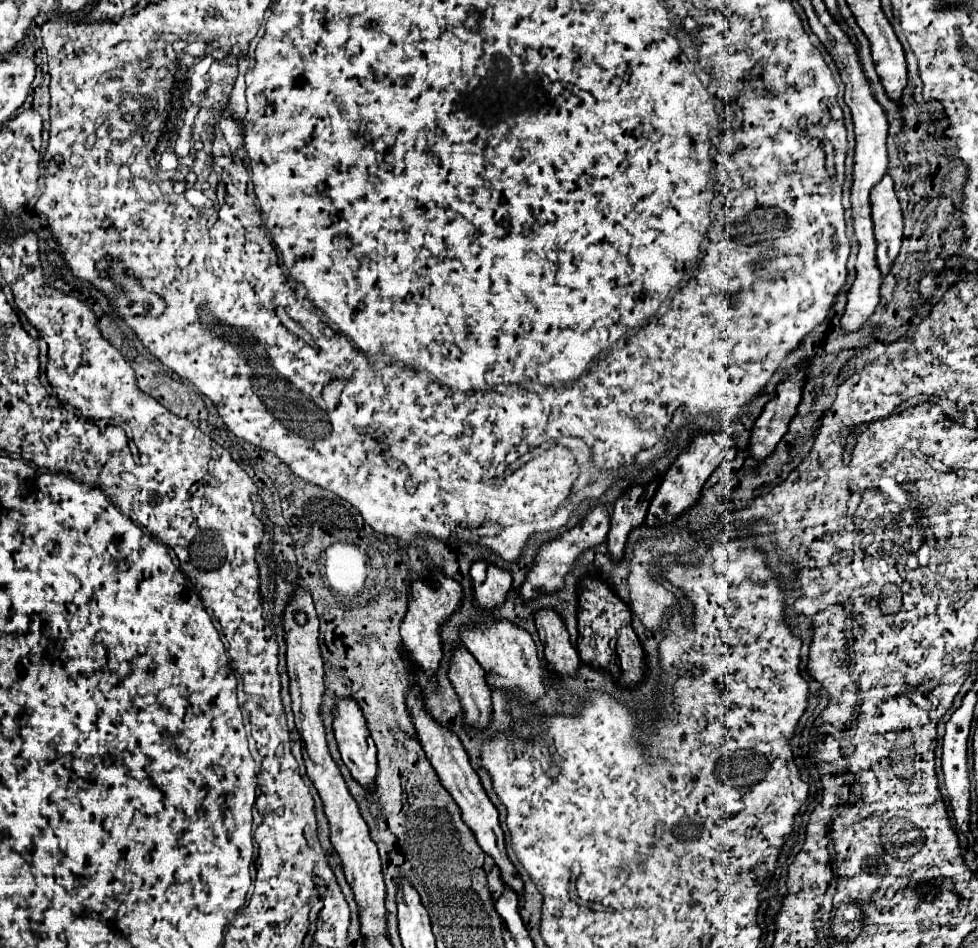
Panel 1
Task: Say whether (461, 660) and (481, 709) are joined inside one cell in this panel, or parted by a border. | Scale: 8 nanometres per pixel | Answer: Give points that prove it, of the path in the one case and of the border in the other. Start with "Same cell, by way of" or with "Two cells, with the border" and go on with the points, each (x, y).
Same cell, by way of (478, 680), (480, 692)

